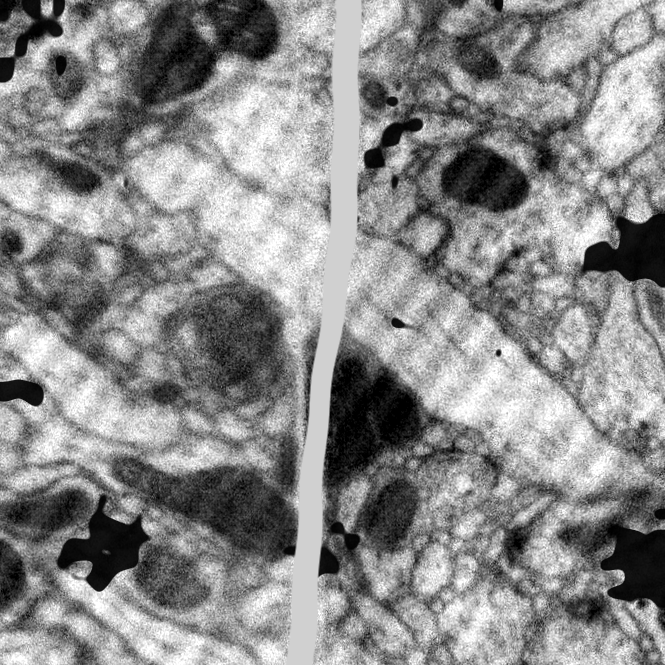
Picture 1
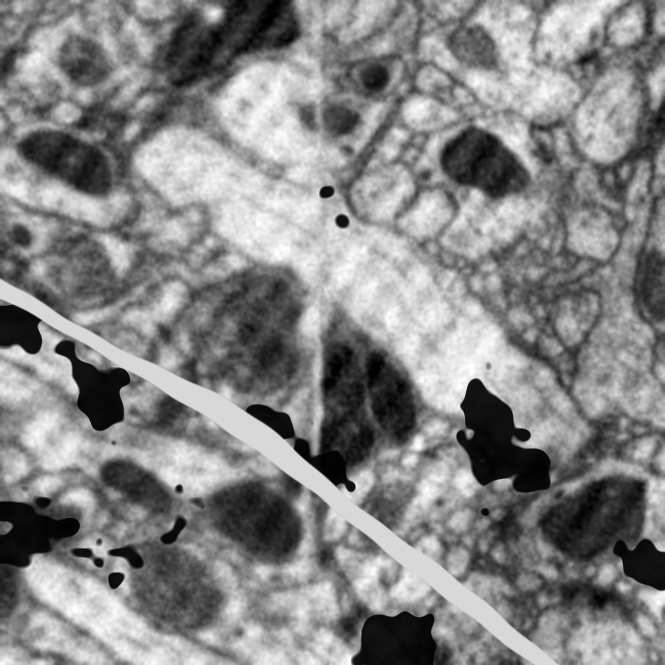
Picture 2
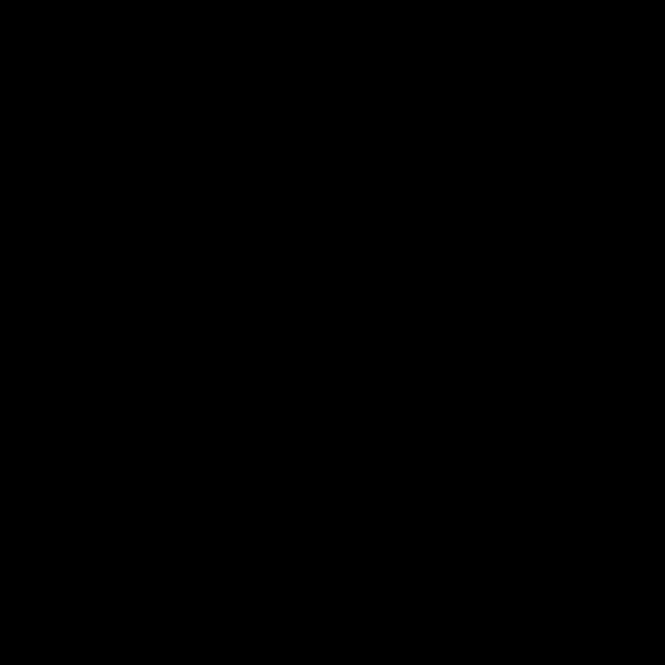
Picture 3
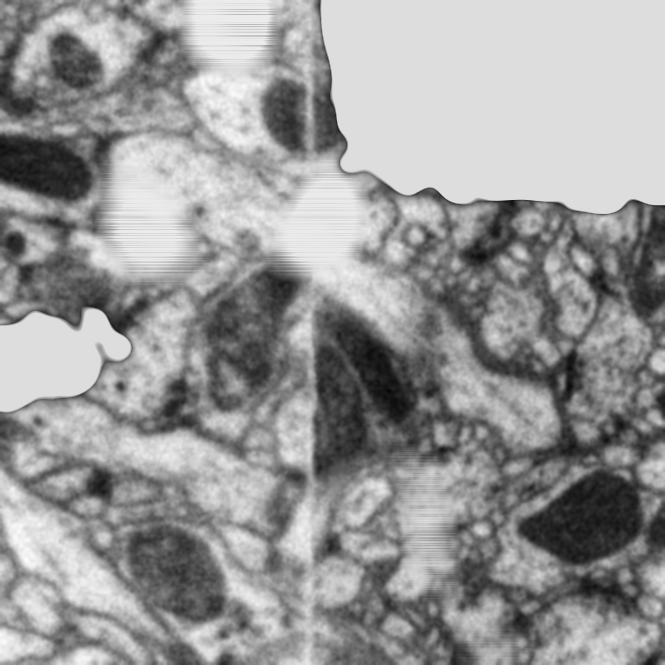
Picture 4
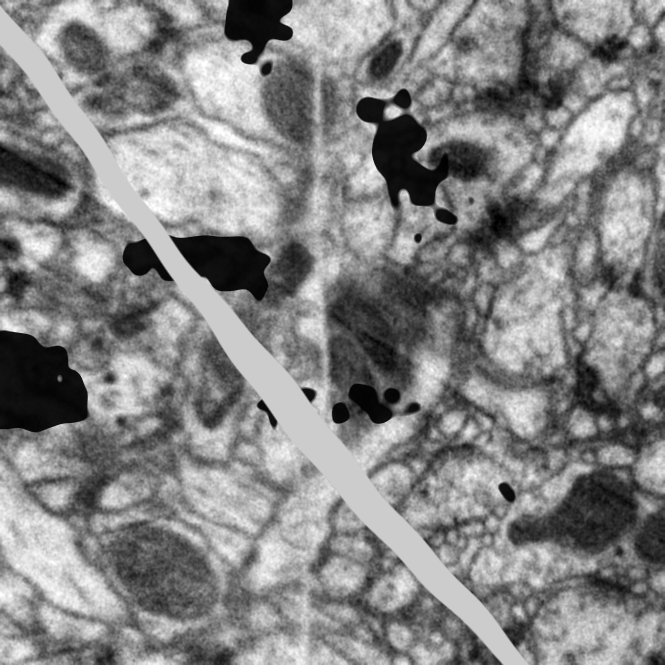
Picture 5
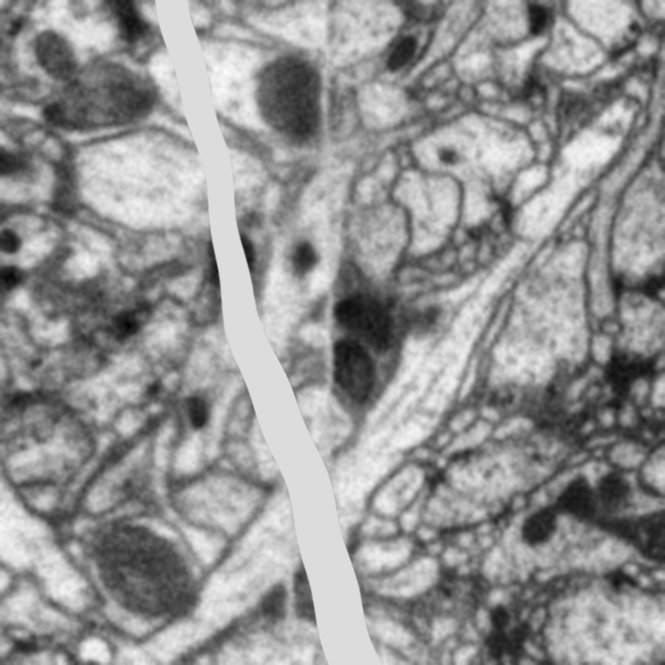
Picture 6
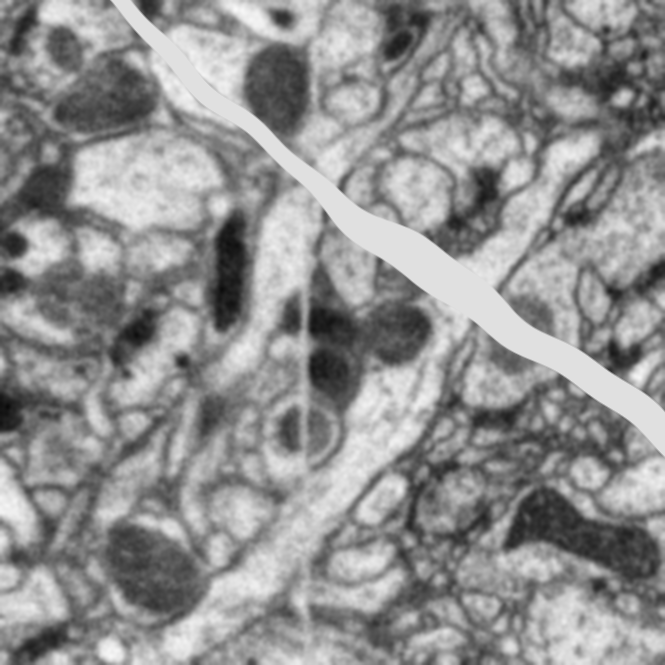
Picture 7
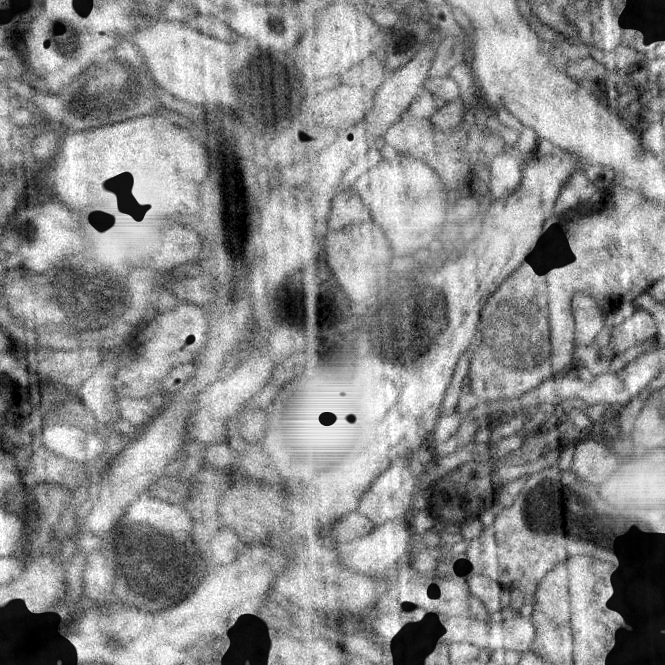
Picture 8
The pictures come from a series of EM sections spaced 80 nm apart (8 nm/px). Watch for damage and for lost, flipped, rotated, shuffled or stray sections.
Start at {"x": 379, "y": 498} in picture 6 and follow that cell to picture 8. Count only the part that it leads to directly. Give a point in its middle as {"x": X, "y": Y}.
{"x": 391, "y": 497}

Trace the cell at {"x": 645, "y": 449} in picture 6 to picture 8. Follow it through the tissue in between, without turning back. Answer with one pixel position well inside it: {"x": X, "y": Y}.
{"x": 595, "y": 463}

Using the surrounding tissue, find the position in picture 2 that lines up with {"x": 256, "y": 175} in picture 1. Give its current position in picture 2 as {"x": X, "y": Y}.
{"x": 276, "y": 165}

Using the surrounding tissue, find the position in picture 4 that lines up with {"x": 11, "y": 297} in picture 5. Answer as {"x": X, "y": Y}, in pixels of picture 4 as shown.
{"x": 16, "y": 293}

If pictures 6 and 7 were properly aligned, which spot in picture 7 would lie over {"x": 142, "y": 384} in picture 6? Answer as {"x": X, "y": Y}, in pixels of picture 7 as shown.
{"x": 150, "y": 389}

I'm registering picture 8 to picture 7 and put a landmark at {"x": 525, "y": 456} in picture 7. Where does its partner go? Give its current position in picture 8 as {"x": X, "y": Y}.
{"x": 532, "y": 448}

